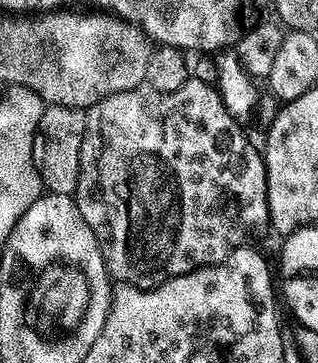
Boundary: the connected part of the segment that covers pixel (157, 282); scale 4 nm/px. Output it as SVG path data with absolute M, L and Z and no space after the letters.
M199 77L191 78L181 89L159 91L156 87L144 85L134 87L121 93L113 93L105 97L93 108L93 127L99 130L99 139L103 144L99 147L99 160L95 163L95 192L91 200L79 203L85 221L94 230L95 235L105 248L107 270L112 280L133 287L159 287L165 280L199 267L212 267L215 263L226 263L227 259L238 247L248 246L263 230L268 230L271 222L269 205L267 204L267 170L264 152L259 152L253 144L247 143L247 135L242 131L240 120L231 115L226 103L219 93L218 86L207 84Z

